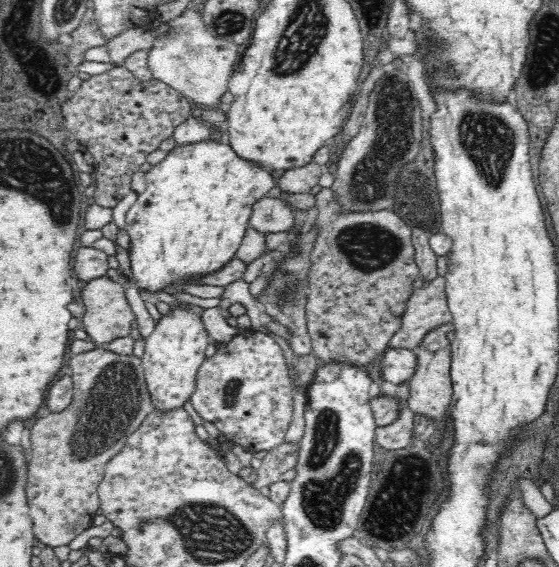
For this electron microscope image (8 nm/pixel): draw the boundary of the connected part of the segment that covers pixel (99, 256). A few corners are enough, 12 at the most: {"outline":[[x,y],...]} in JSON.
{"outline":[[81,247],[73,273],[89,282],[109,270],[106,252]]}

